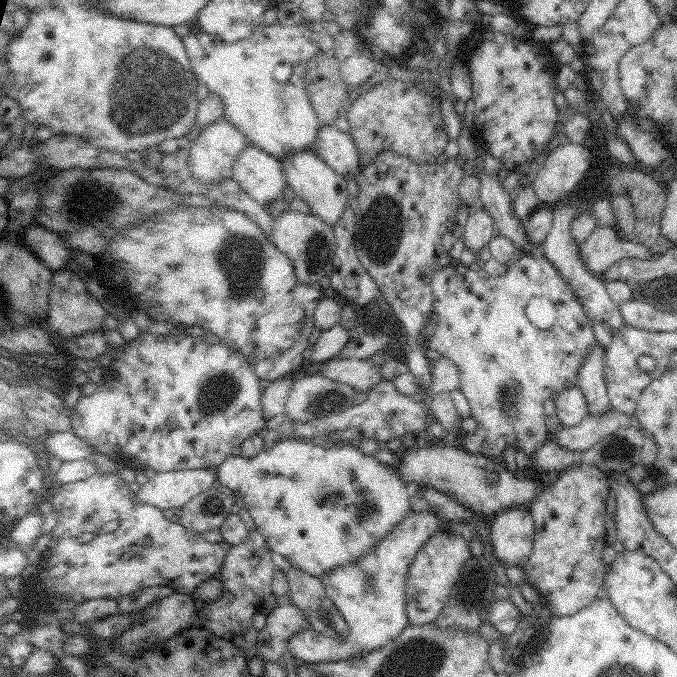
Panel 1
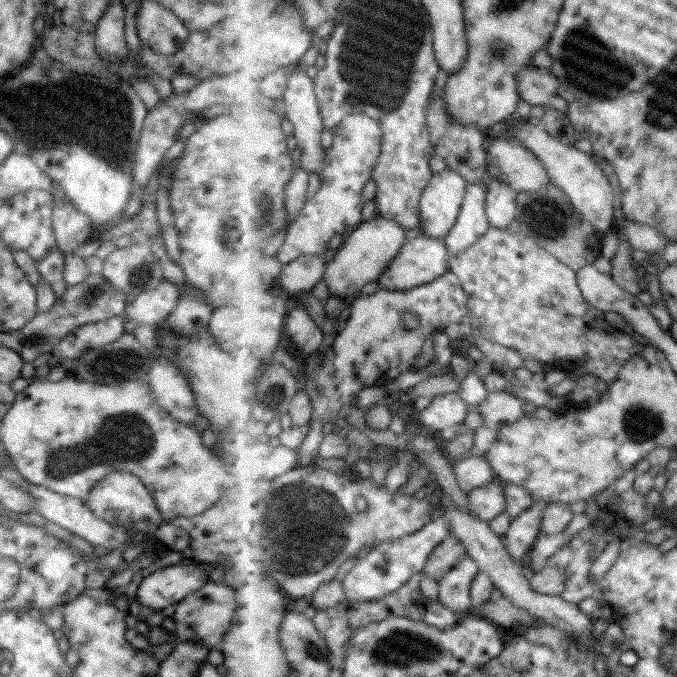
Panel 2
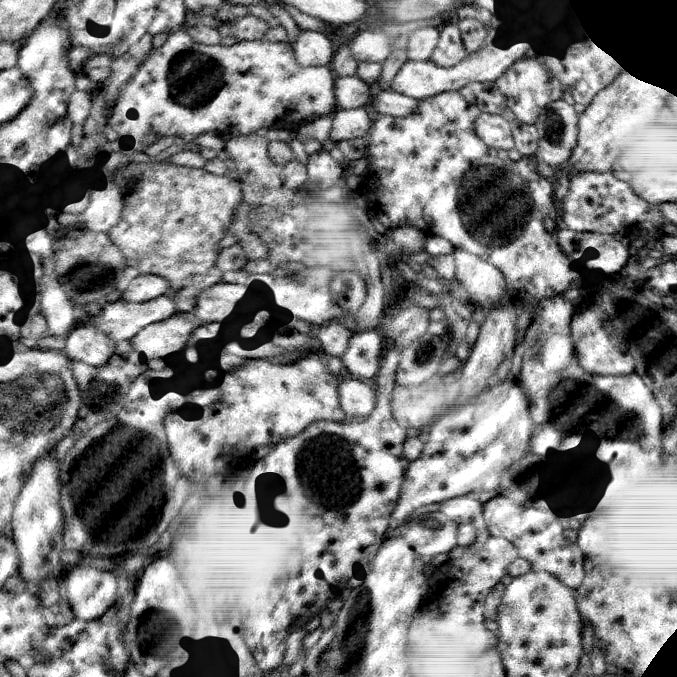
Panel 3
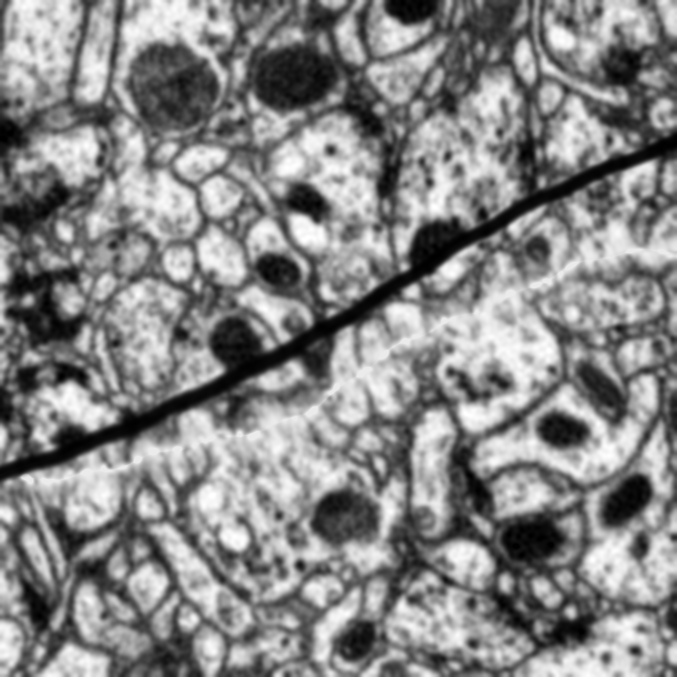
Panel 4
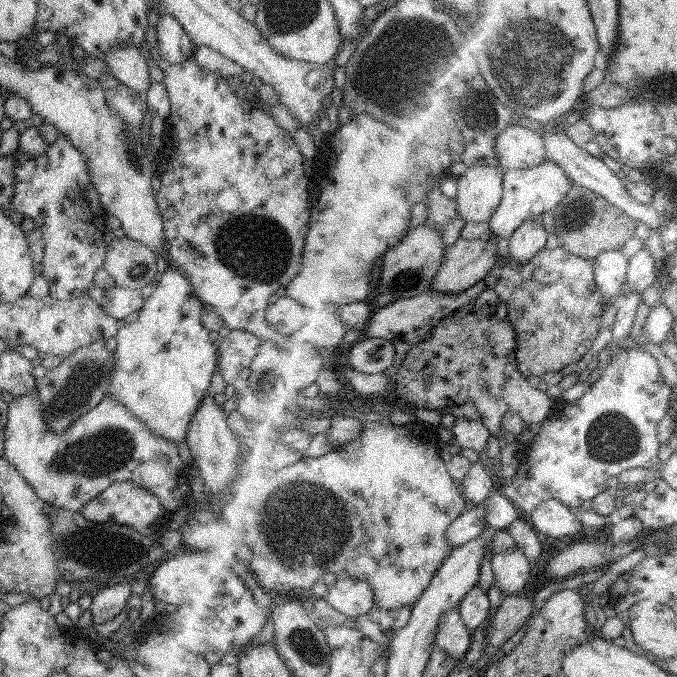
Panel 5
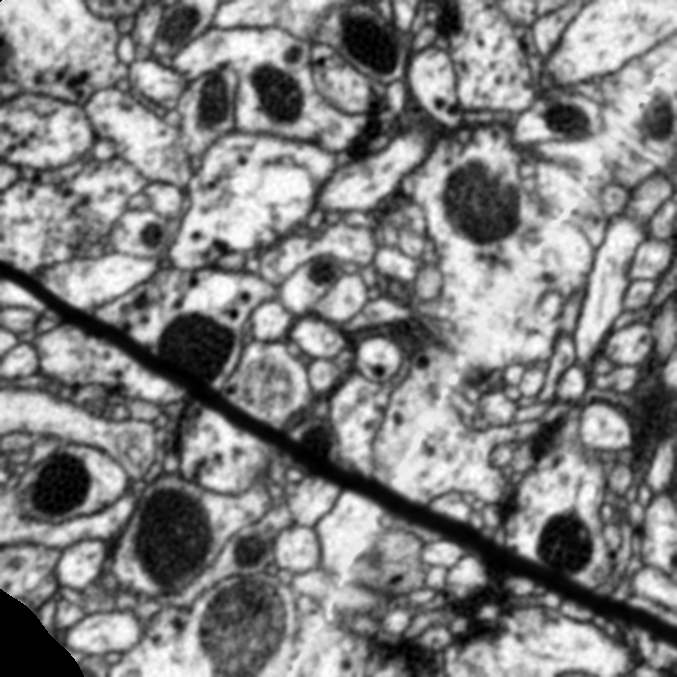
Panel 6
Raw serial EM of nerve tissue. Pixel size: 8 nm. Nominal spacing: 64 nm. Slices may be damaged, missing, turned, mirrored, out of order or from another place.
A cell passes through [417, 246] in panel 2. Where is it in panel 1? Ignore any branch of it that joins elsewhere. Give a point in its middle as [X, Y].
[327, 193]

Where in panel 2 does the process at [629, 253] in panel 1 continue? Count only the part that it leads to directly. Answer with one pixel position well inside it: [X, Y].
[520, 537]

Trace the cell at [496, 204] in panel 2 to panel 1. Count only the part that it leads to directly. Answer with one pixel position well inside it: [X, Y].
[340, 152]

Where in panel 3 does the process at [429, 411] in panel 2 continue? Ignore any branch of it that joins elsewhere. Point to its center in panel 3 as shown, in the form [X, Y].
[324, 170]

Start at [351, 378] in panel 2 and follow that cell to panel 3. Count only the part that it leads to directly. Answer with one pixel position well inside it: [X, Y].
[310, 300]

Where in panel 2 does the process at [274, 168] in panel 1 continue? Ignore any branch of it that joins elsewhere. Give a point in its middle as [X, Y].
[441, 205]

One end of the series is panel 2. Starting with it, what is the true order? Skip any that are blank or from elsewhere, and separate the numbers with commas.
2, 3, 5, 6, 4, 1

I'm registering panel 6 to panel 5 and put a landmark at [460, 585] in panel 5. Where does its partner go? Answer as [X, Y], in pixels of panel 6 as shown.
[606, 301]

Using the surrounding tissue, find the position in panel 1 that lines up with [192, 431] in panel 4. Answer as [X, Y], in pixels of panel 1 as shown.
[479, 232]

